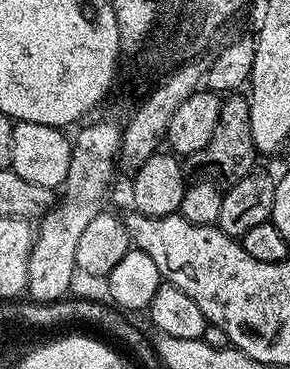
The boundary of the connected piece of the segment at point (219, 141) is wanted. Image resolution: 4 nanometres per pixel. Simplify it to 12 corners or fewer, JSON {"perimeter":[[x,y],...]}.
{"perimeter":[[246,97],[222,99],[219,123],[184,175],[226,188],[256,169]]}

